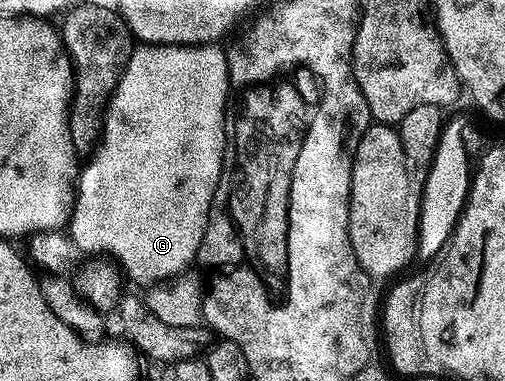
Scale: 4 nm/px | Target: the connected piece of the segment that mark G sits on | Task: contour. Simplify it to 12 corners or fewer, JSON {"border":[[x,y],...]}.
{"border":[[134,48],[72,244],[141,287],[194,264],[226,50]]}

